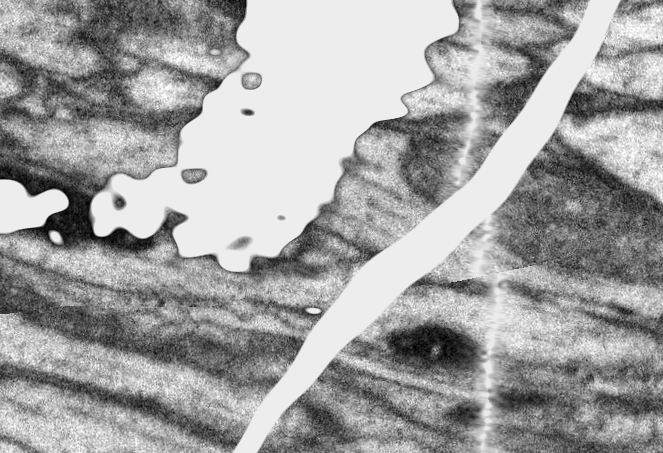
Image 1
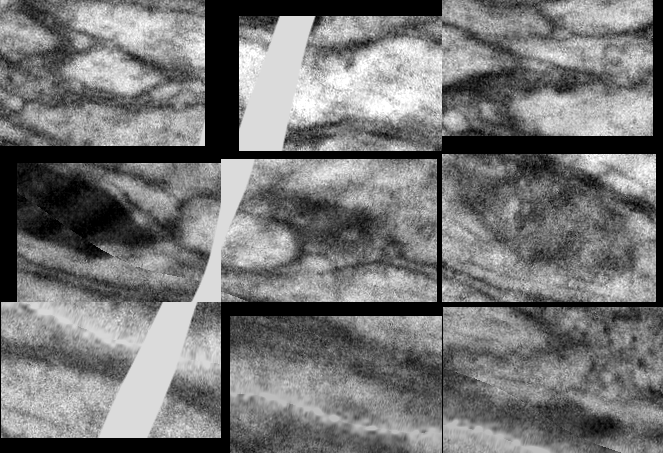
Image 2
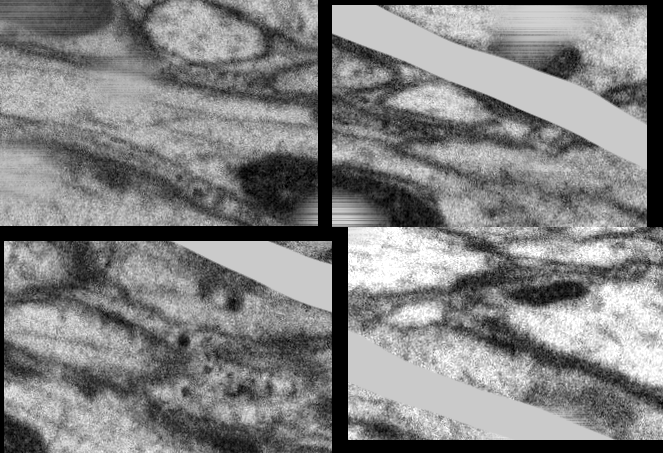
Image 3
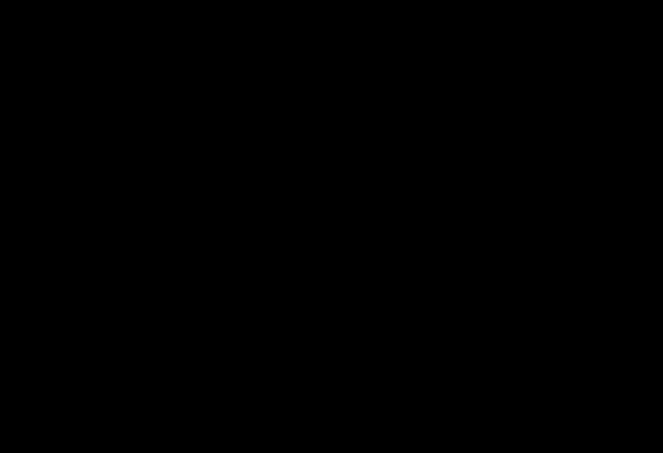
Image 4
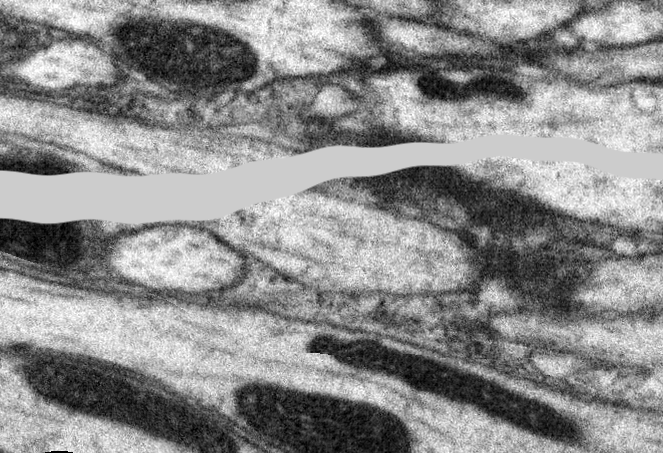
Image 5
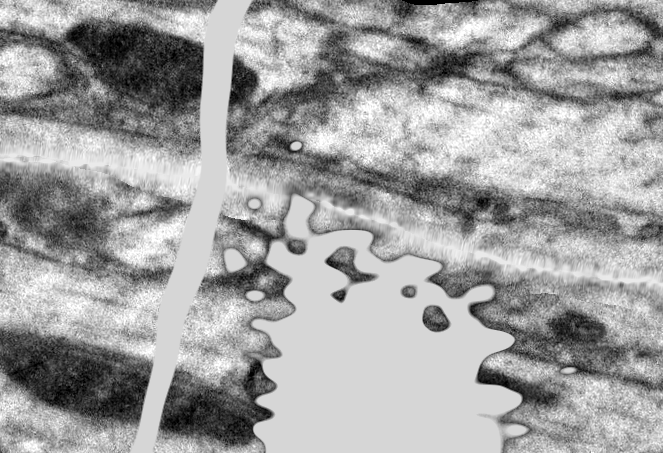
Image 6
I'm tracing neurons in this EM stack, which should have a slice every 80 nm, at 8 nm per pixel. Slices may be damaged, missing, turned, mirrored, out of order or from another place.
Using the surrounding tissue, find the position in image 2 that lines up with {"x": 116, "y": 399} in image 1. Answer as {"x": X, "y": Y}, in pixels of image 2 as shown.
{"x": 110, "y": 381}

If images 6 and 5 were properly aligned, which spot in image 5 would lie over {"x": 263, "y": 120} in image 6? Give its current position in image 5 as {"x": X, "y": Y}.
{"x": 261, "y": 99}

